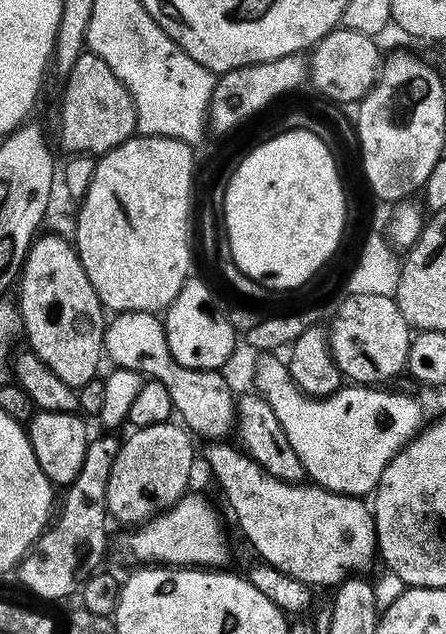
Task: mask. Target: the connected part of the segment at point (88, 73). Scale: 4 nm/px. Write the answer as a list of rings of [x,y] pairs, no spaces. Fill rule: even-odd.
[[[83,52],[64,85],[66,103],[62,106],[62,142],[70,152],[101,156],[135,133],[137,114],[133,98],[100,56]]]

